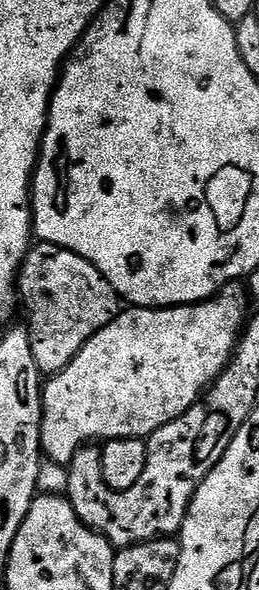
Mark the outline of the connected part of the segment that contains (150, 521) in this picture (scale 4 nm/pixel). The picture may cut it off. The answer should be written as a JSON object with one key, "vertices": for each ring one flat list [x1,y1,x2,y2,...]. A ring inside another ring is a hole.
{"vertices":[[99,447,80,448,78,454,74,454,74,458,66,467,68,469,66,499,74,506,74,514,78,514,78,518,87,528,106,537,117,549,128,548,132,544,145,544,151,540,175,537,181,526,184,525,184,515,188,509,180,508,180,504,184,504,184,500,191,502,192,499,188,496,188,492,180,492,180,500,176,500,176,496,172,496,172,508,164,508,164,504,168,504,168,500,164,500,164,496,168,496,168,492,152,492,152,496,156,496,156,500,152,500,152,504,148,504,148,500,144,500,144,496,140,496,140,492,126,490,119,492,120,500,116,500,116,508,112,508,114,490,110,490,102,478],[112,512,116,512,116,516,120,516,120,532,112,532]]}

